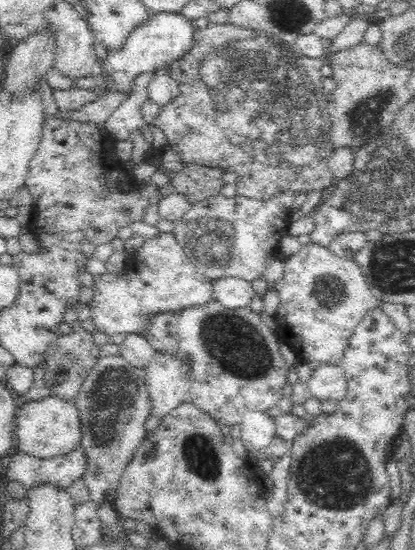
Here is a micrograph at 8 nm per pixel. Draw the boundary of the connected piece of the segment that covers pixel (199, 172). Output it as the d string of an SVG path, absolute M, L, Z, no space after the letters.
M181 163L184 165L182 171L173 178L168 173L168 181L172 180L173 193L179 193L187 198L187 202L193 204L200 200L219 195L221 188L225 185L221 180L226 170L222 168L209 168L194 163Z

